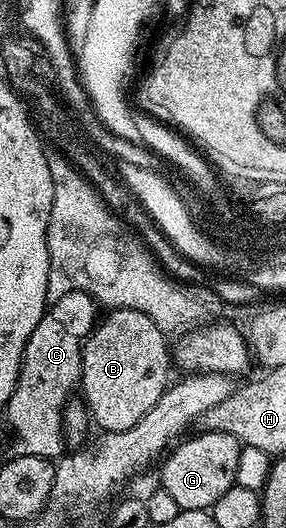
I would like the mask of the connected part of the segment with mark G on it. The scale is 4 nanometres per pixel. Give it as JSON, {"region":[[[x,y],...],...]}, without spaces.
{"region":[[[202,431],[200,435],[193,436],[190,440],[182,439],[160,461],[160,487],[165,488],[167,494],[171,494],[171,498],[175,498],[183,510],[212,509],[213,504],[219,502],[219,498],[223,498],[223,494],[227,494],[227,490],[239,480],[237,467],[241,464],[241,441],[222,432]]]}

